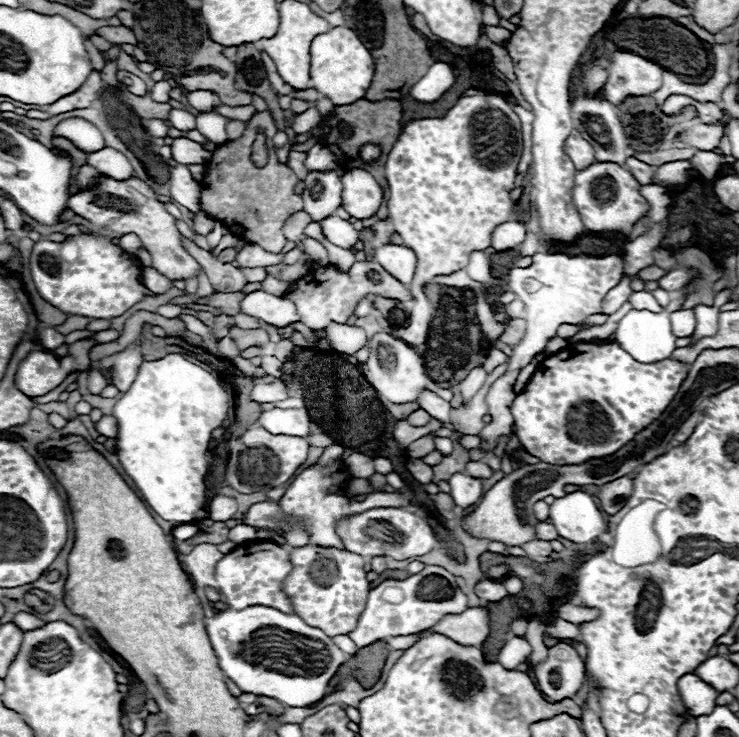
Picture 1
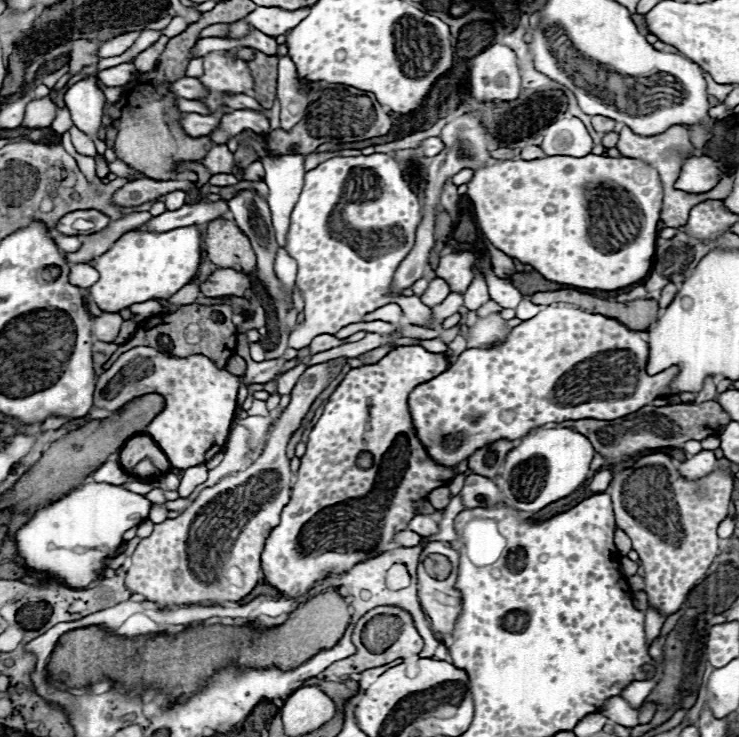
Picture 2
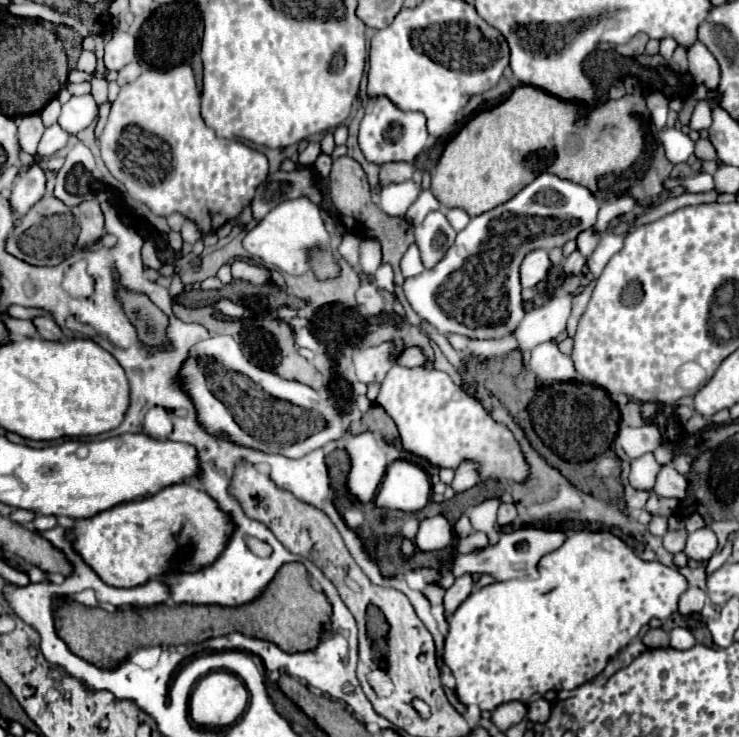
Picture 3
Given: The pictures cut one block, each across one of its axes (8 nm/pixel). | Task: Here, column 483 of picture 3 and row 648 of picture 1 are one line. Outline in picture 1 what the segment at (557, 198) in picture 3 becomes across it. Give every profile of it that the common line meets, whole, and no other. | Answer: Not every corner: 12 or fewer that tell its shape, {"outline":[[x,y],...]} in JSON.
{"outline":[[270,606],[206,620],[242,692],[308,706],[348,660]]}

